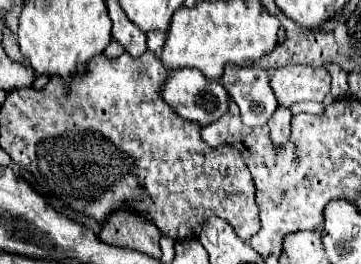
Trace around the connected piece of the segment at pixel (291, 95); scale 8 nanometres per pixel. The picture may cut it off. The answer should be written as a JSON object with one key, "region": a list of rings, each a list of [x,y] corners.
{"region":[[[285,65],[271,73],[271,89],[277,101],[291,107],[299,101],[321,103],[329,93],[331,77],[323,67],[311,65]]]}

